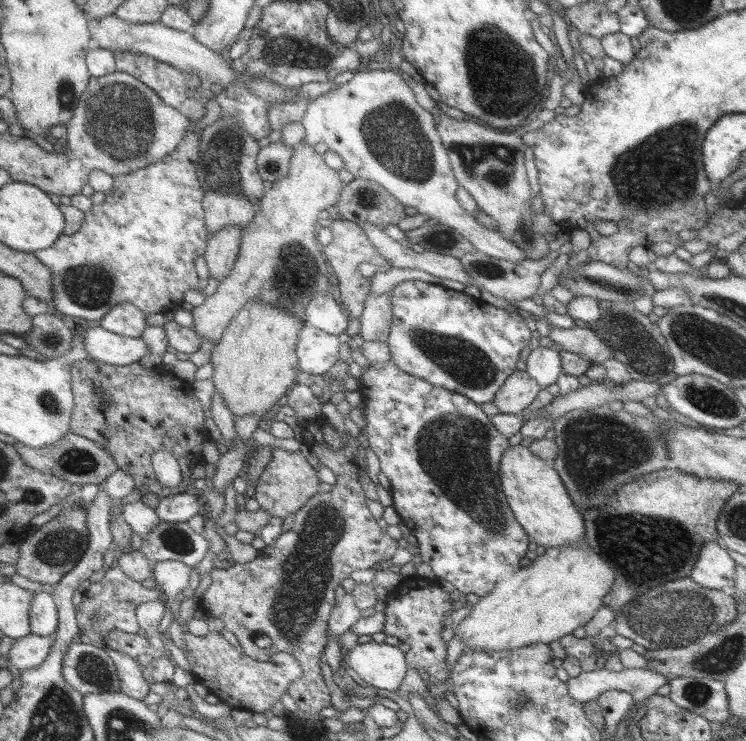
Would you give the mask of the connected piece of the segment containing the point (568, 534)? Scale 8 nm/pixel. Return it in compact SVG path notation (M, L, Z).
M509 445L502 455L499 471L501 487L515 519L538 547L570 547L585 538L583 515L575 507L552 462L542 460L528 447Z

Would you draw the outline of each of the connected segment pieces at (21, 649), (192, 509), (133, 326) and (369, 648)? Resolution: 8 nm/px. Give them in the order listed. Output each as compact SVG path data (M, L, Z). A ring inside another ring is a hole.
M30 634L17 639L8 653L10 662L22 672L29 668L36 668L48 656L52 645L56 640L56 634L49 636L36 636Z
M182 493L160 499L155 511L164 522L187 522L200 511L201 499L194 493Z
M123 302L110 309L102 320L98 321L104 330L128 338L141 338L147 327L147 316L133 304Z
M368 642L367 644L357 644L349 650L347 665L355 670L360 678L368 684L369 687L375 687L380 690L388 690L396 693L406 676L407 662L405 652L399 647L394 647L385 643L377 644Z

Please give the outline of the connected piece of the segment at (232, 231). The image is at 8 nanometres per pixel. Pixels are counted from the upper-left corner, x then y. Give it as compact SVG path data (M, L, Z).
M222 228L208 239L203 256L210 271L209 277L220 282L230 274L238 256L241 236L242 230L238 228Z

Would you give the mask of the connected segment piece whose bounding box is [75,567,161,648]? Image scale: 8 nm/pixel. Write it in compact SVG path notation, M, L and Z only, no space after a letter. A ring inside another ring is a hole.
M117 567L107 569L104 578L100 582L92 583L83 594L84 600L78 605L78 610L75 610L79 631L82 631L78 640L80 643L100 648L105 646L104 636L110 635L114 630L127 634L138 633L139 625L135 616L137 606L161 597L158 588L144 588L141 583L135 582Z

